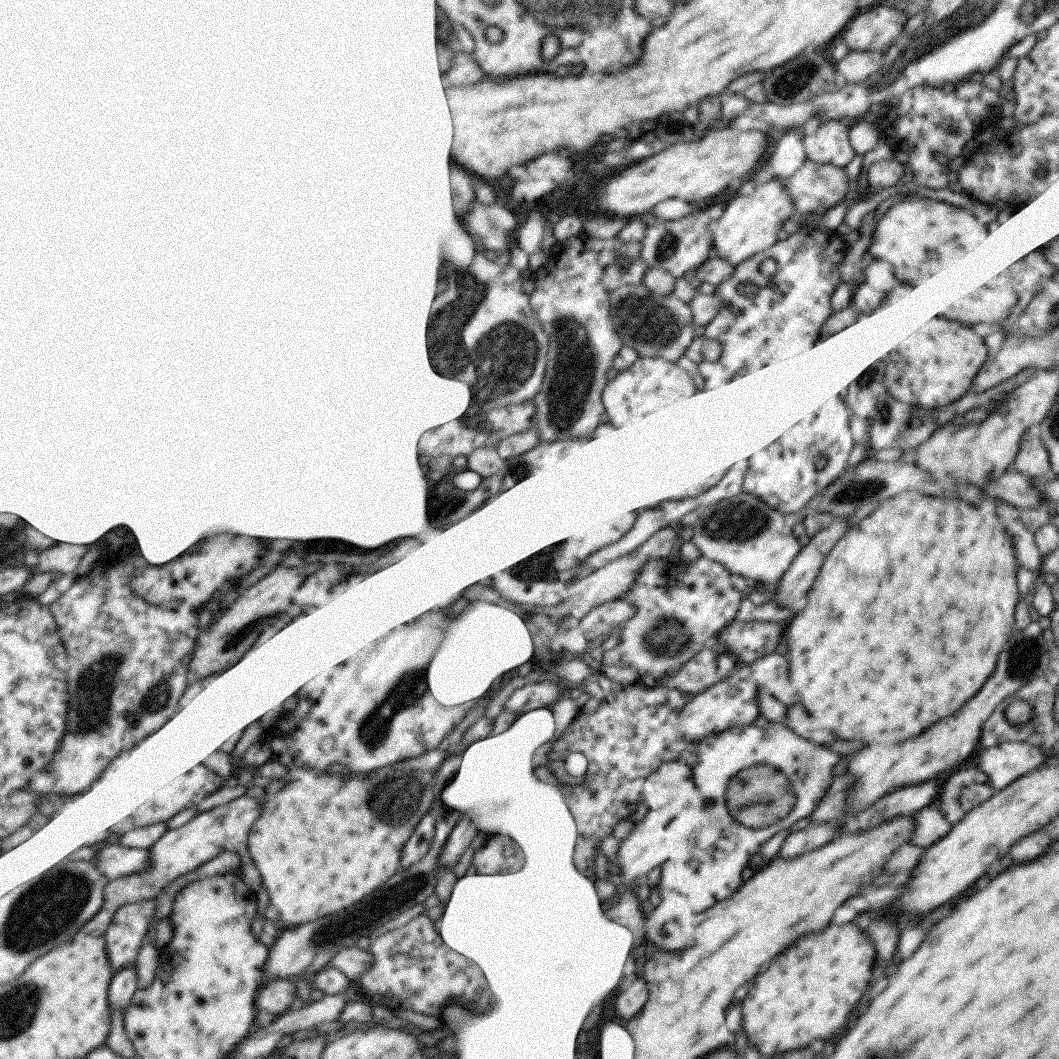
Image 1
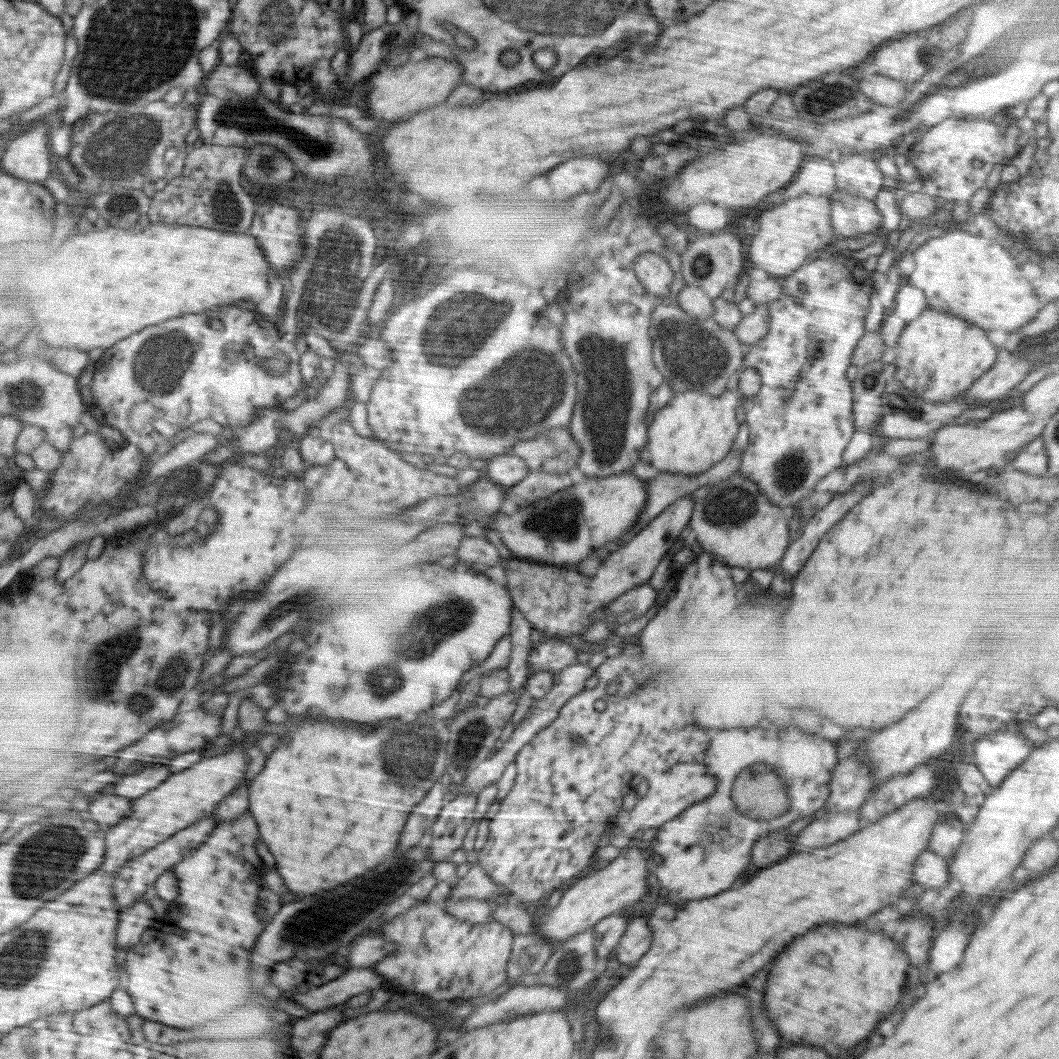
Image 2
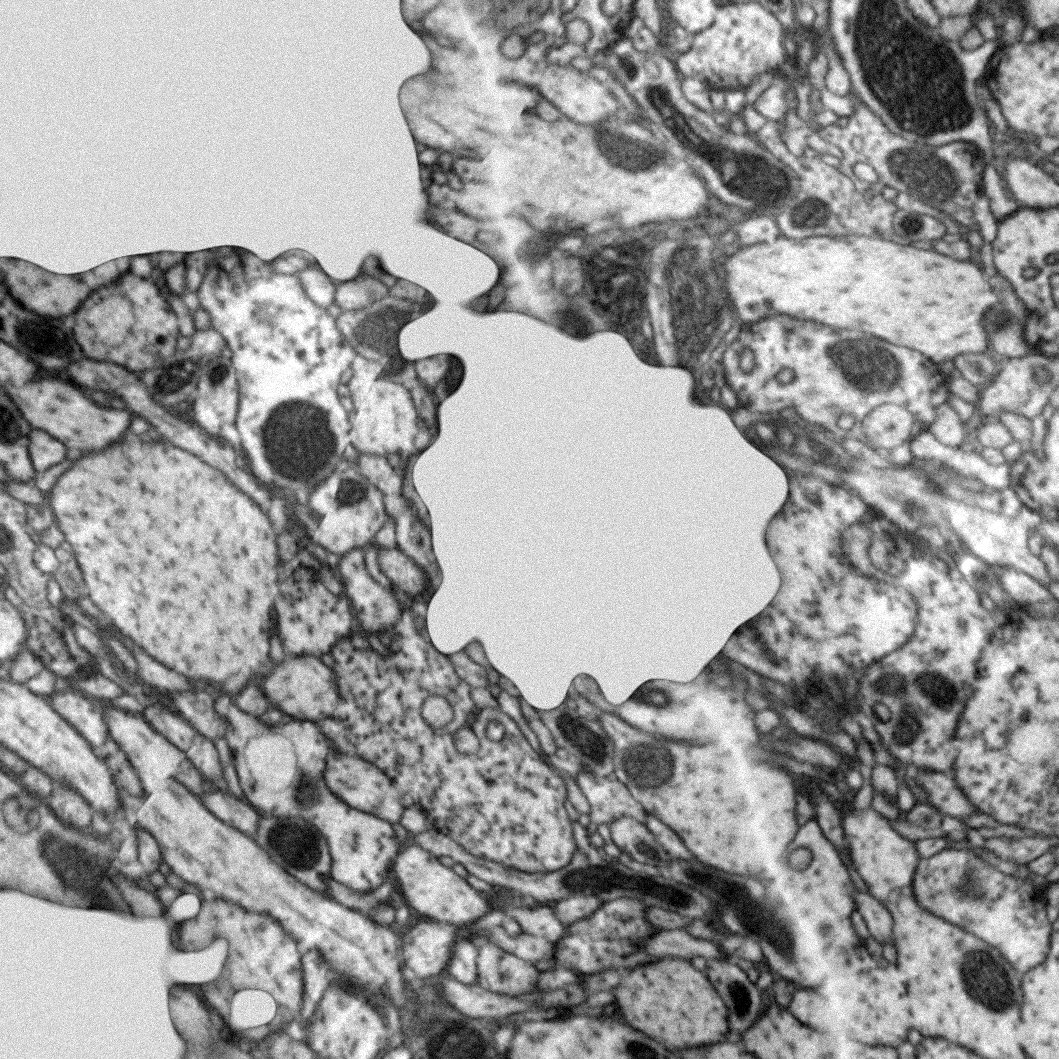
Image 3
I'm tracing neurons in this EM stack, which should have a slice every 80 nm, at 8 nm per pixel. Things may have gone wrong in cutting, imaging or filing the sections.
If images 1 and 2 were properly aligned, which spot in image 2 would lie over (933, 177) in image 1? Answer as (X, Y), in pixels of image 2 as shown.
(957, 214)

